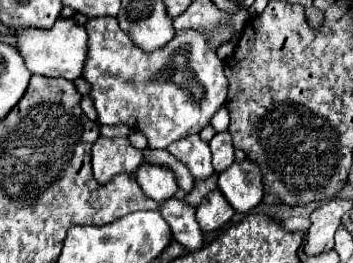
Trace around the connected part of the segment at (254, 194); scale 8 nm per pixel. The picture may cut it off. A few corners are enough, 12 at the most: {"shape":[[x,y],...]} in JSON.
{"shape":[[235,161],[219,189],[235,211],[263,199],[261,169]]}

